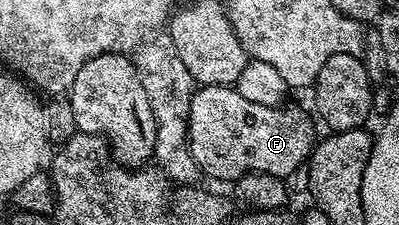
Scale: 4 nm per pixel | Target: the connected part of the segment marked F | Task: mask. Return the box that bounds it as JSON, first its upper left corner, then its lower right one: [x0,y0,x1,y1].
[187,85,317,181]

